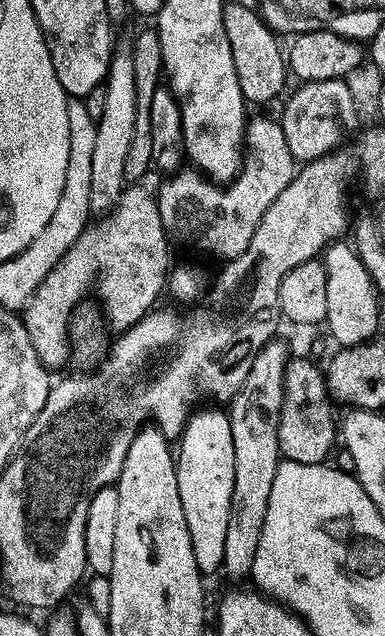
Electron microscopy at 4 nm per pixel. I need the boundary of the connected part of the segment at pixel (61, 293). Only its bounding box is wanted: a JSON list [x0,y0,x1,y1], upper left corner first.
[20,186,172,370]

